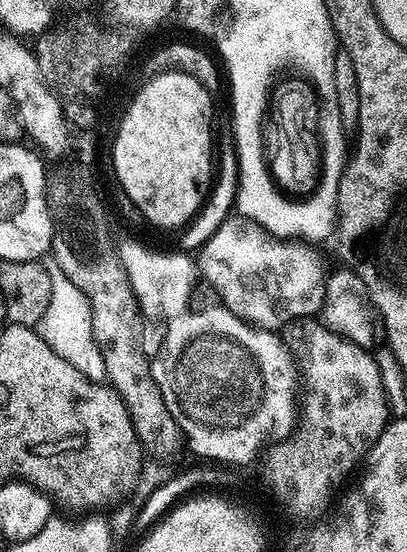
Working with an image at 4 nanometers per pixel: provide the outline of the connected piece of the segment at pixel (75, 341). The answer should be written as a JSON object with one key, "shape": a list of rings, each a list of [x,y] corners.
{"shape":[[[56,260],[47,262],[46,268],[50,275],[50,307],[46,309],[46,315],[40,320],[38,332],[40,338],[49,345],[74,371],[78,371],[86,379],[97,383],[105,380],[104,372],[106,363],[102,359],[102,351],[94,339],[94,327],[92,326],[92,307],[86,295],[82,293],[70,281],[68,276],[58,267]]]}

